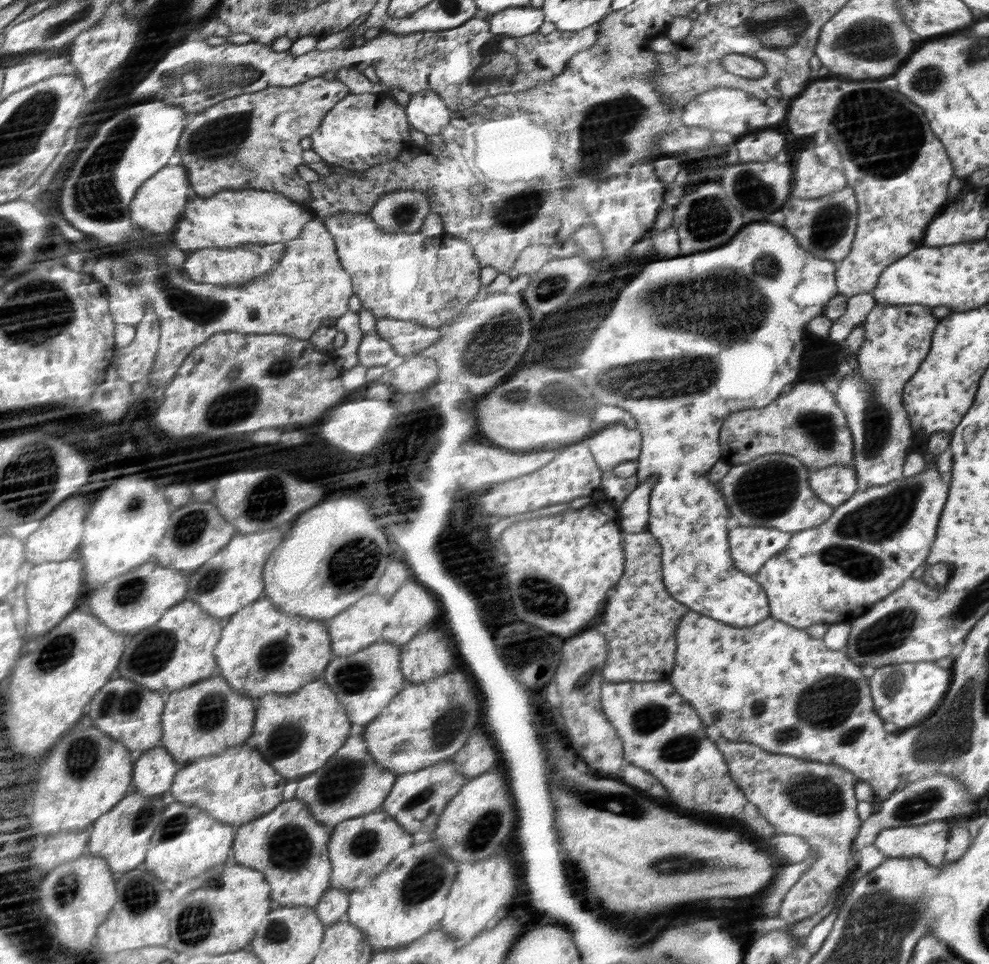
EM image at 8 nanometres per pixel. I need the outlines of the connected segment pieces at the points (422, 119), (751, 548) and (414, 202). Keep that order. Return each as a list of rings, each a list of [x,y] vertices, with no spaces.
[[[422,89],[406,103],[410,123],[426,136],[440,134],[450,122],[452,111],[432,89]]]
[[[741,526],[729,530],[729,546],[734,566],[744,574],[755,575],[770,558],[786,548],[791,532],[776,527]]]
[[[392,190],[370,210],[377,226],[388,234],[418,232],[431,212],[424,190]]]

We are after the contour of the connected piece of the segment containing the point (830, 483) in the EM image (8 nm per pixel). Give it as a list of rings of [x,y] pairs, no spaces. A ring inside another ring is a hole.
[[[828,466],[810,471],[809,484],[817,498],[835,509],[853,497],[857,483],[857,471],[850,466]]]

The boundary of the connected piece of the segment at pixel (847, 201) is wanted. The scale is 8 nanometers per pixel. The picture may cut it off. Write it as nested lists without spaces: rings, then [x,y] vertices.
[[[848,184],[841,191],[825,197],[799,199],[790,196],[780,212],[784,214],[782,218],[786,218],[780,222],[807,251],[832,262],[839,262],[849,256],[857,227],[858,201],[854,197],[854,189]]]

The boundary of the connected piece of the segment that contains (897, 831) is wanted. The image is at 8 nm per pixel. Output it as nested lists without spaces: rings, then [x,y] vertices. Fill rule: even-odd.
[[[936,820],[920,826],[884,827],[874,845],[887,858],[922,858],[938,868],[944,864],[950,837],[950,822]]]

